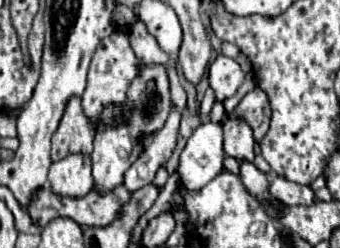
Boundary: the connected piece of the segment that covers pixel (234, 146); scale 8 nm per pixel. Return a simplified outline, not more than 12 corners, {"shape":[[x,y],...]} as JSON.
{"shape":[[224,120],[224,154],[254,160],[256,140],[244,120]]}

